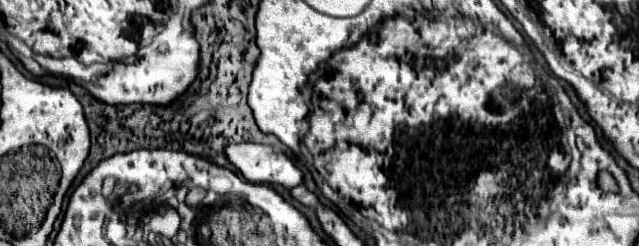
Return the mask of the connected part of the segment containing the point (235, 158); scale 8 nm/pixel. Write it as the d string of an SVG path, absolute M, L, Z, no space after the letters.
M234 143L222 151L246 181L282 185L286 189L302 183L302 171L282 151L274 151L270 145Z

